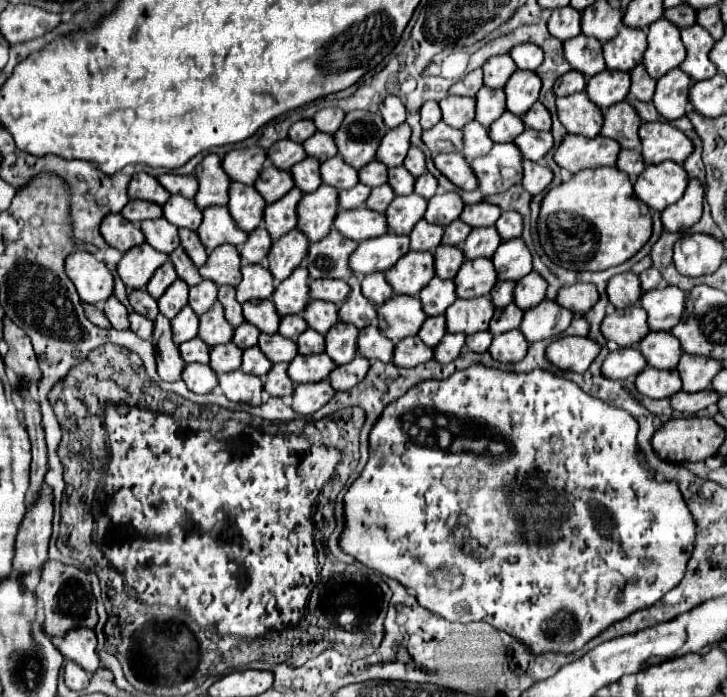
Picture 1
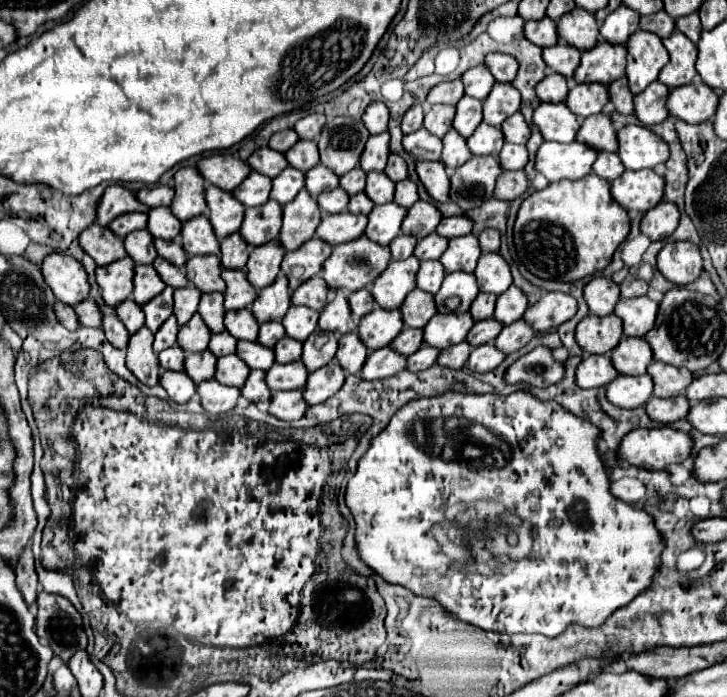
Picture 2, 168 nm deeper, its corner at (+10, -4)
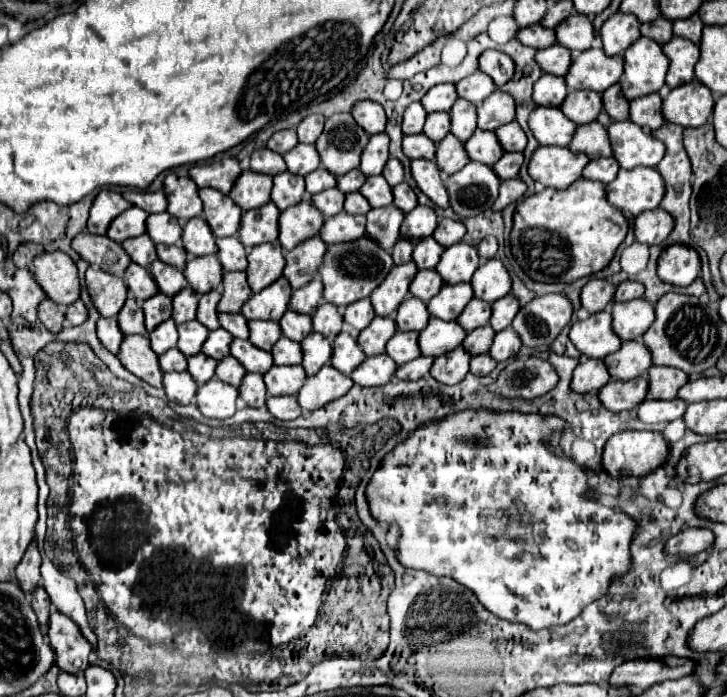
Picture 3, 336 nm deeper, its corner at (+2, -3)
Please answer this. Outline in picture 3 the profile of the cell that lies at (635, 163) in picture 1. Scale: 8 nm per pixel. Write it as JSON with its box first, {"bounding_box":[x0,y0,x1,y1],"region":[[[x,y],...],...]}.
{"bounding_box":[583,158,619,184],"region":[[[597,158],[597,160],[591,160],[587,166],[585,166],[585,172],[583,176],[589,178],[589,180],[599,180],[603,184],[609,184],[615,180],[619,172],[619,162],[613,160],[613,158]]]}

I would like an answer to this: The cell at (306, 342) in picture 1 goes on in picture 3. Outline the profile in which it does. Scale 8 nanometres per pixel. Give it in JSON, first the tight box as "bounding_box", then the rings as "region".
{"bounding_box":[271,336,303,366],"region":[[[281,336],[277,340],[277,344],[271,350],[275,364],[285,366],[285,364],[301,364],[303,360],[303,352],[301,352],[301,344],[295,340],[289,340],[285,336]]]}

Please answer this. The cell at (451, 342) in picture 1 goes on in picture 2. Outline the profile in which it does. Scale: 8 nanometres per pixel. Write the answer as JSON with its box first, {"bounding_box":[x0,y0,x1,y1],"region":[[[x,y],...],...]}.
{"bounding_box":[407,345,439,371],"region":[[[423,345],[421,349],[417,349],[413,355],[407,357],[407,369],[409,371],[423,371],[423,369],[429,369],[435,359],[439,355],[439,349],[431,349],[429,345]]]}

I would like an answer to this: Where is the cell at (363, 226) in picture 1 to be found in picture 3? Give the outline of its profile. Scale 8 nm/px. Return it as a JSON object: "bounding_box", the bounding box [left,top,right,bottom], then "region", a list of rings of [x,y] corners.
{"bounding_box":[319,212,365,244],"region":[[[347,212],[331,216],[331,218],[325,220],[319,236],[327,244],[357,240],[357,238],[365,236],[365,216],[353,216],[353,214],[347,214]]]}

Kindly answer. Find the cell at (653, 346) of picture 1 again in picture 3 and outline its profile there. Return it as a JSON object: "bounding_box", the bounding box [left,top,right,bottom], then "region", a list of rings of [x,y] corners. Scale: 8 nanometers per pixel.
{"bounding_box":[605,340,651,380],"region":[[[641,340],[623,342],[623,346],[605,358],[609,374],[617,380],[631,380],[643,376],[651,368],[649,348]]]}

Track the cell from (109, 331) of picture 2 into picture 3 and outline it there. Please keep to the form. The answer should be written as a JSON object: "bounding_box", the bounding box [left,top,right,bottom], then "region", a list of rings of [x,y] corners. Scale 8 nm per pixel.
{"bounding_box":[97,318,123,354],"region":[[[101,318],[97,322],[97,336],[113,354],[119,352],[123,342],[123,332],[117,324],[117,318]]]}

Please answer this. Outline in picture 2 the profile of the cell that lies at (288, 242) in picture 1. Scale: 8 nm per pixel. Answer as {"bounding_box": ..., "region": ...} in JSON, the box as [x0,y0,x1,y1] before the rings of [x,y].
{"bounding_box":[247,241,285,289],"region":[[[269,241],[261,247],[253,247],[247,259],[247,279],[255,289],[263,289],[267,285],[271,285],[279,273],[279,265],[281,259],[285,255],[285,249],[281,247],[281,243]]]}

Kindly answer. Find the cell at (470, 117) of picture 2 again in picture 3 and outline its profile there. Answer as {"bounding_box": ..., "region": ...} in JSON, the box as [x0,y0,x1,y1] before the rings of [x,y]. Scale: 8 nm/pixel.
{"bounding_box":[451,100,477,140],"region":[[[457,100],[451,108],[451,132],[459,140],[469,140],[477,130],[477,108],[469,100]]]}

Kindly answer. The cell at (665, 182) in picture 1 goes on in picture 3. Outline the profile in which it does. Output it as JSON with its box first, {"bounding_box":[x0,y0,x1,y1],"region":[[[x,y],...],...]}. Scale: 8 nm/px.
{"bounding_box":[607,168,665,216],"region":[[[633,168],[633,170],[619,170],[617,178],[607,184],[607,200],[617,206],[621,212],[631,212],[633,216],[653,210],[665,196],[665,182],[657,168]]]}

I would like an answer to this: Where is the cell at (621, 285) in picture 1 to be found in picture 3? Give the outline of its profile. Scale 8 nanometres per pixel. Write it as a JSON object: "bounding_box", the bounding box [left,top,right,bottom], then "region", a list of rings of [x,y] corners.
{"bounding_box":[581,280,615,312],"region":[[[589,280],[581,290],[581,304],[591,312],[605,310],[607,304],[613,302],[615,296],[615,284],[609,280]]]}

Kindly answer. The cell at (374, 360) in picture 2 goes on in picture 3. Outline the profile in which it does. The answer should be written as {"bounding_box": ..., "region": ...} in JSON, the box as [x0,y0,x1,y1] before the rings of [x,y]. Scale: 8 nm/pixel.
{"bounding_box":[351,354,397,386],"region":[[[387,354],[371,356],[361,366],[357,366],[351,374],[353,382],[359,386],[381,386],[393,380],[397,372],[397,364],[389,360]]]}

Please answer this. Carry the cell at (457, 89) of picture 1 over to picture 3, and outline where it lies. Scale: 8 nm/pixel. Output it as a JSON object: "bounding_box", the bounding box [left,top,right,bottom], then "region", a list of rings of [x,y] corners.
{"bounding_box":[421,84,457,112],"region":[[[437,84],[425,94],[421,104],[425,106],[427,112],[441,112],[441,110],[451,110],[455,100],[457,100],[455,84]]]}

